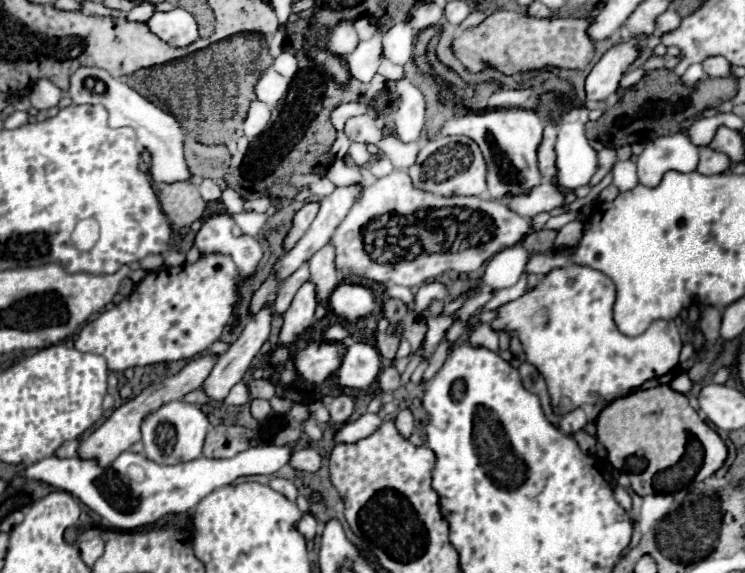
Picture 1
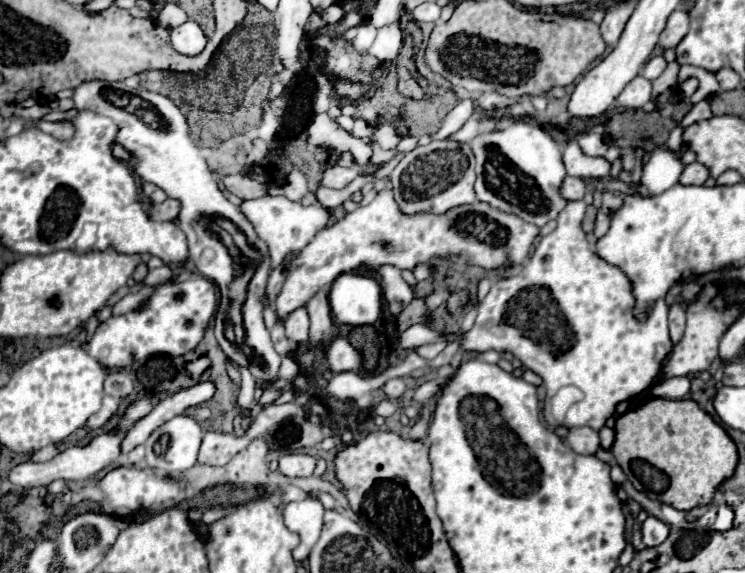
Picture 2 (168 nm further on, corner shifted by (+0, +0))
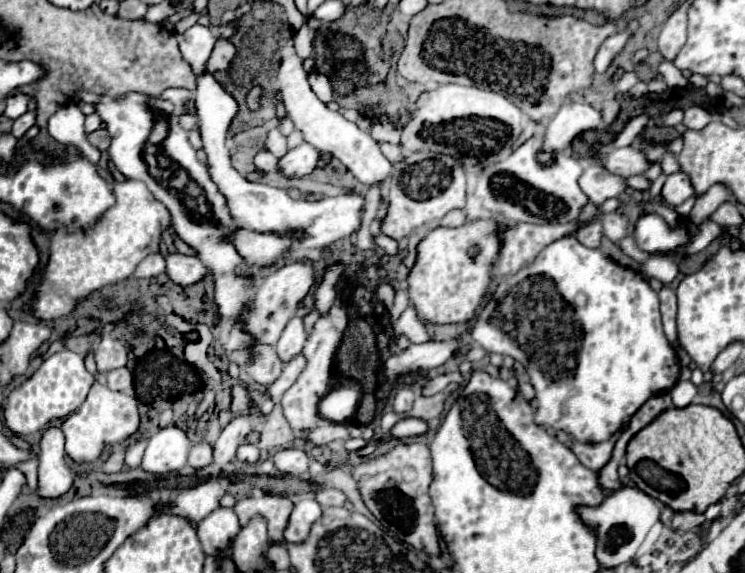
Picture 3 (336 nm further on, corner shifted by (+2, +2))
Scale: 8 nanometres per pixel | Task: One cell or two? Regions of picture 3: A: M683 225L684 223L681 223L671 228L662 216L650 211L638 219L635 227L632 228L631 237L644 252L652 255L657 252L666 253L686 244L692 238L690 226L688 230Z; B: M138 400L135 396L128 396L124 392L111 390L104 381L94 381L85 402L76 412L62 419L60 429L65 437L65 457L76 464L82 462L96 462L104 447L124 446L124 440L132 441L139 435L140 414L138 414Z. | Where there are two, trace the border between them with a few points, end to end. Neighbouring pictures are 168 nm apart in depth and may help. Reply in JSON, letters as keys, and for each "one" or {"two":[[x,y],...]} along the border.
{"A":"one","B":"one"}

